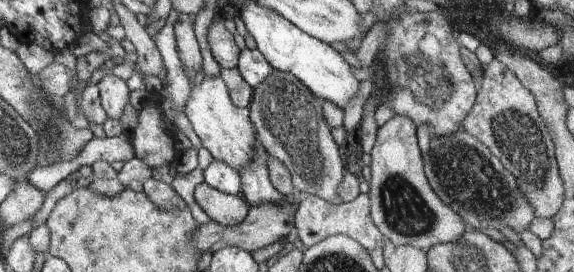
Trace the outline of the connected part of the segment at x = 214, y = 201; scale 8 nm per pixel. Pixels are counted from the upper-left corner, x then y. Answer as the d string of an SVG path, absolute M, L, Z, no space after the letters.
M205 182L197 186L194 198L203 212L220 225L240 224L248 217L247 212L250 212L243 197L220 192Z

